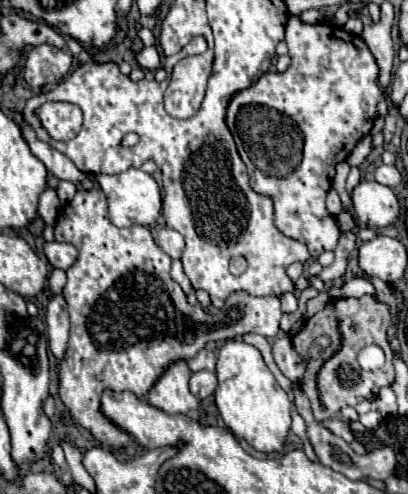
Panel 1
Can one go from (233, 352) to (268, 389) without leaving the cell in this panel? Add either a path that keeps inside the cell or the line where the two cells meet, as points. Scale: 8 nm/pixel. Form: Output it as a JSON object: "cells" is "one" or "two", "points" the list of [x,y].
{"cells":"one","points":[[249,357]]}

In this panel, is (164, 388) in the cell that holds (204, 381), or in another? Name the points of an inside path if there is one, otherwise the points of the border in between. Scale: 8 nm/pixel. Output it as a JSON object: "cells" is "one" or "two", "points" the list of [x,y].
{"cells":"two","points":[[191,373],[189,379],[190,392],[192,392],[192,394],[196,396],[196,398],[198,398],[198,400],[202,403]]}

